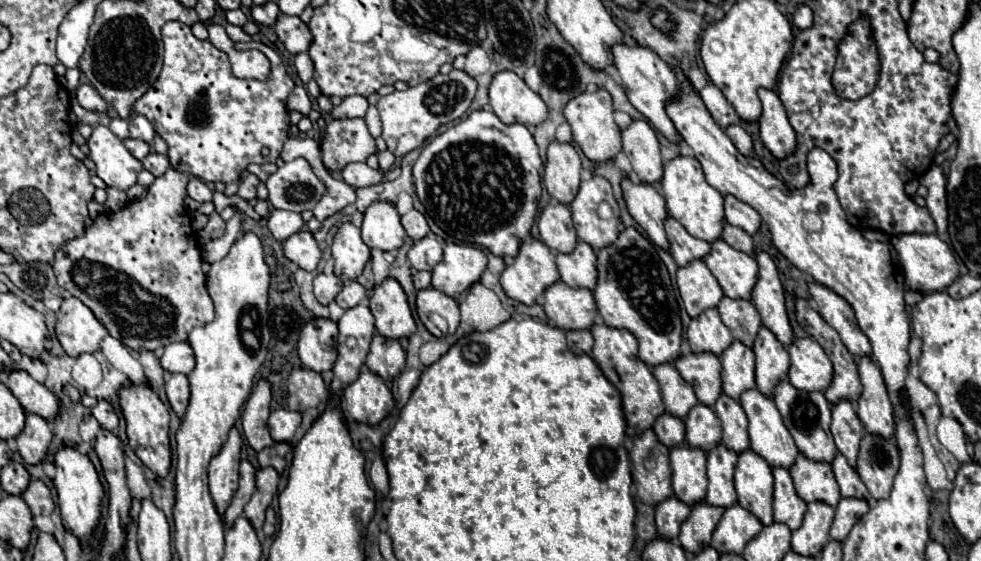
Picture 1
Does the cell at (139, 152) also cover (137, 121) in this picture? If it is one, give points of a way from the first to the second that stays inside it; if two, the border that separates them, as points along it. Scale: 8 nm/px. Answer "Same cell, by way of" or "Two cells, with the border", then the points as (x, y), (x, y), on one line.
Two cells, with the border (130, 137), (138, 140), (143, 140), (144, 142), (152, 144)

